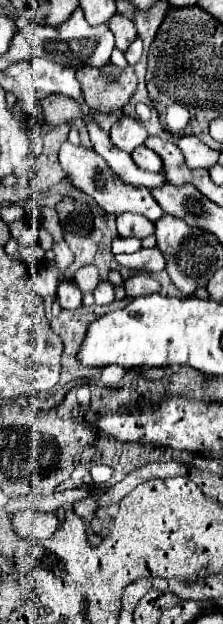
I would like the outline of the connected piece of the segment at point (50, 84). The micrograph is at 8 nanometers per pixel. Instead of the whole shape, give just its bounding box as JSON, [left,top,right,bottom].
[32,58,82,102]

